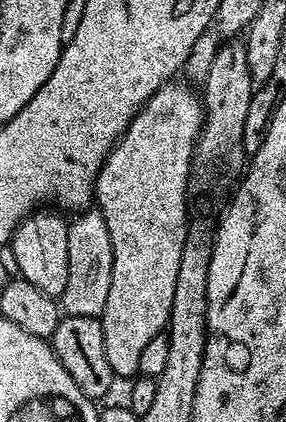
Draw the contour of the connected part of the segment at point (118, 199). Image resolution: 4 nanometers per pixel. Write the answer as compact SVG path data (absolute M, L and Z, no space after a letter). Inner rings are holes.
M171 79L165 81L158 90L152 94L144 103L141 111L132 119L132 123L124 131L122 138L114 144L110 154L107 155L102 169L98 173L98 178L94 184L94 195L96 198L96 208L103 213L107 223L108 236L112 245L112 275L109 284L107 303L100 316L102 330L104 331L104 355L108 355L108 367L112 367L115 378L130 379L138 373L140 367L140 355L144 352L152 339L156 339L158 334L167 328L172 311L172 295L176 295L176 274L180 271L180 255L184 251L184 239L186 238L186 228L190 226L188 216L188 194L190 192L190 175L194 163L194 146L202 130L202 119L204 116L204 102L197 92L189 89L191 86L185 80Z

